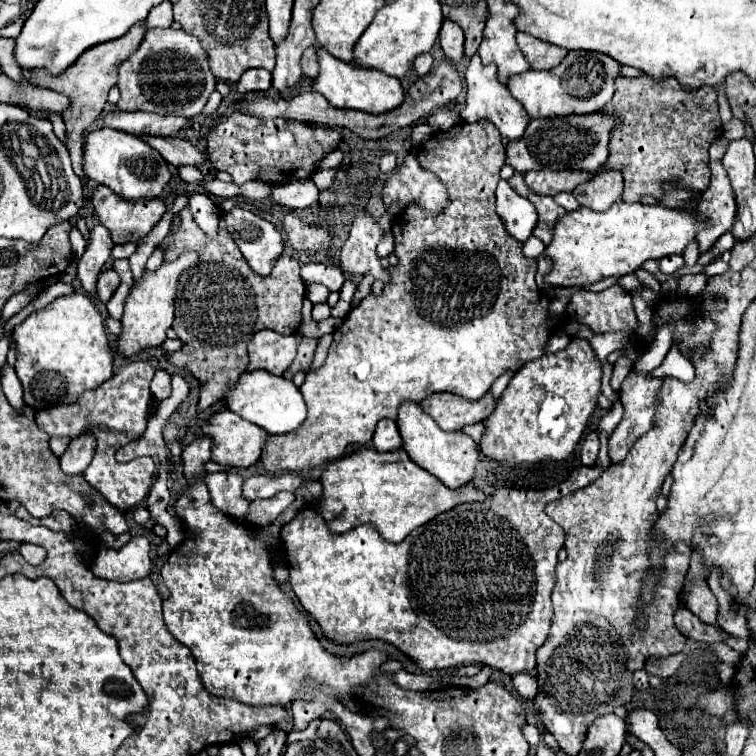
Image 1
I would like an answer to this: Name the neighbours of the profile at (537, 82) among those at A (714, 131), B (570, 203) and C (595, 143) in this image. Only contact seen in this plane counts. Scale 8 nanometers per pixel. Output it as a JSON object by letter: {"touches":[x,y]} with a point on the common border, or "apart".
{"A":{"touches":[613,94]},"B":"apart","C":{"touches":[566,115]}}

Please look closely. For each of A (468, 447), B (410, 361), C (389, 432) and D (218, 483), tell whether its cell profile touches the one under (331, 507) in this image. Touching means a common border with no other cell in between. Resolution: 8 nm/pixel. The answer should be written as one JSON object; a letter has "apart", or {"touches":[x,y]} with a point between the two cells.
{"A":{"touches":[432,473]},"B":{"touches":[337,458]},"C":{"touches":[384,451]},"D":"apart"}

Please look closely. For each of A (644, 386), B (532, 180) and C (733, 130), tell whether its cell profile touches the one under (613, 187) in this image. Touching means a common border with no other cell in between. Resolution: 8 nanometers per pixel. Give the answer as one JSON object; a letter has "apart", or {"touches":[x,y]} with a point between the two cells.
{"A":"apart","B":{"touches":[581,183]},"C":"apart"}

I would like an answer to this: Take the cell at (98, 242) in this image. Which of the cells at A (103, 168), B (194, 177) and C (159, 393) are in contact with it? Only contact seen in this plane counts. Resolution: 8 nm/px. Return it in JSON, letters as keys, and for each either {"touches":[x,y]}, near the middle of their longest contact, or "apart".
{"A":"apart","B":"apart","C":"apart"}

